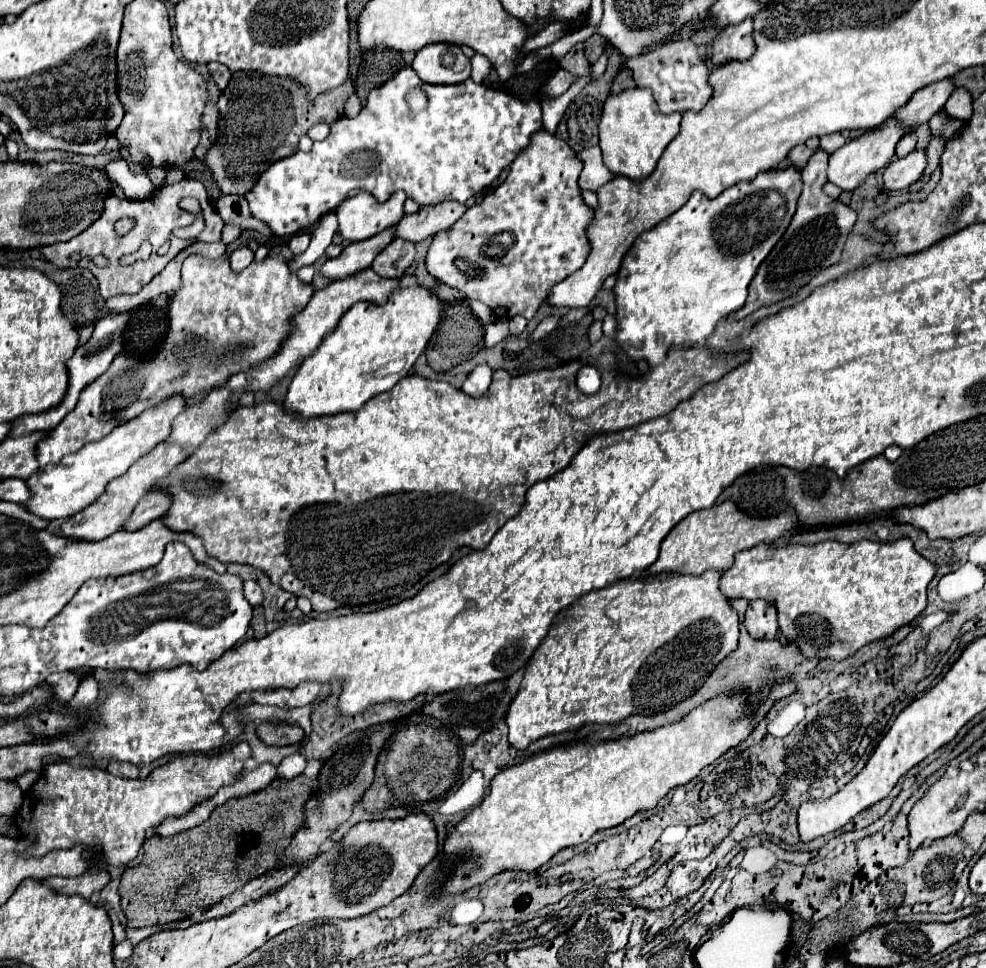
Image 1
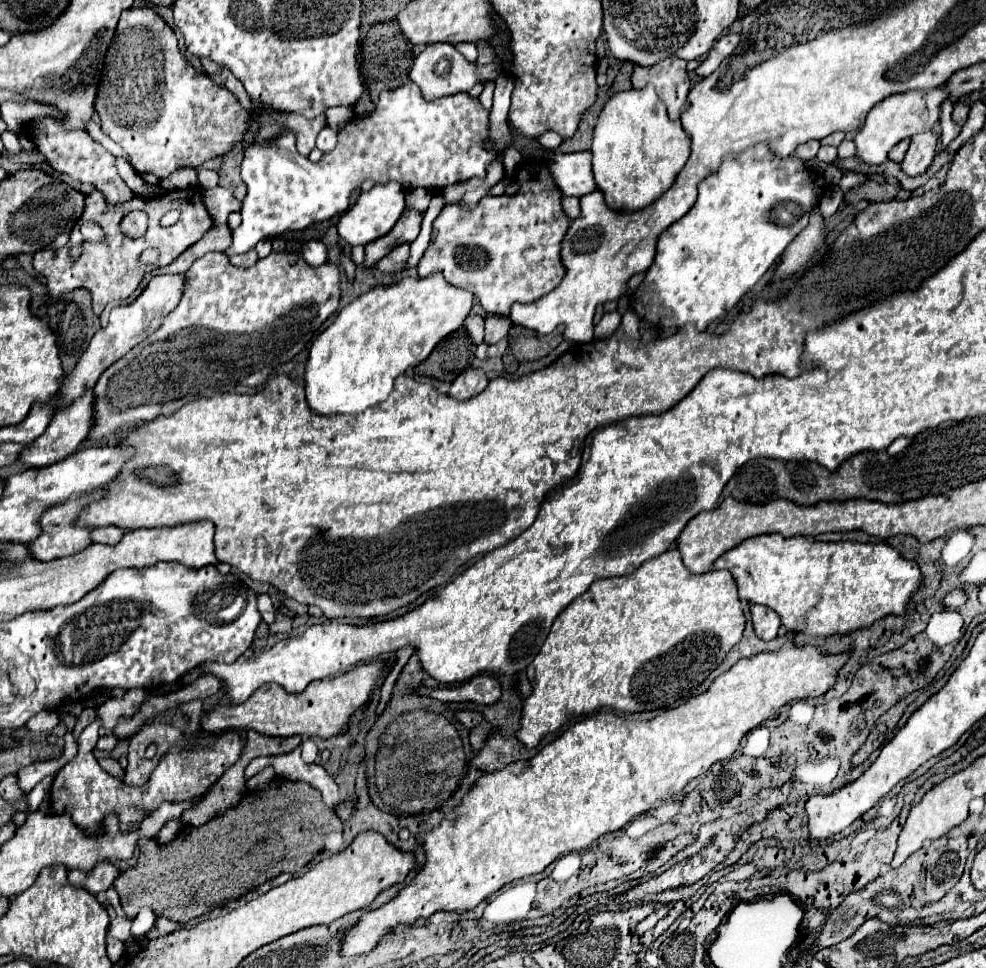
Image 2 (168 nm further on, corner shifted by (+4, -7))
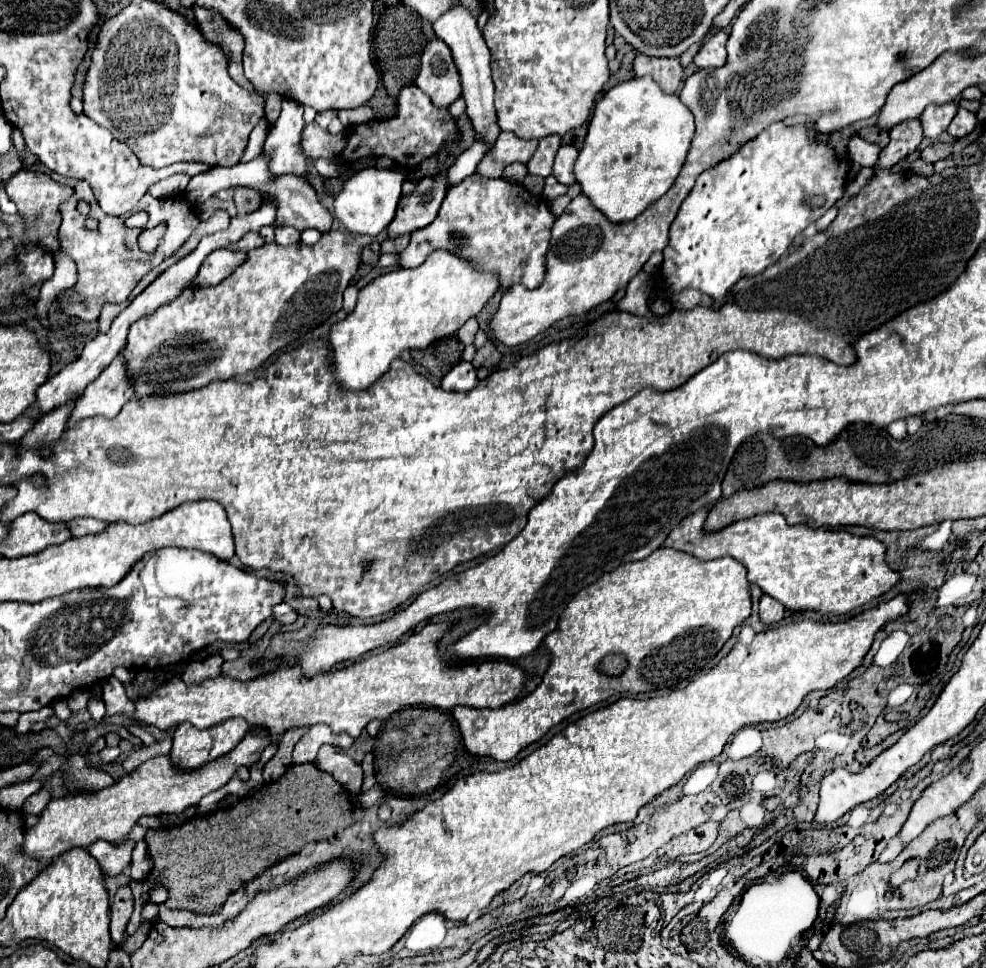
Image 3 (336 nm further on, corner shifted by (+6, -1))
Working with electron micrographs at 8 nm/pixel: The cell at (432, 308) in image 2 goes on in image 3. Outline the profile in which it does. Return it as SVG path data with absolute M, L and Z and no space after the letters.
M445 248L433 250L427 256L427 260L415 270L399 268L375 278L359 292L355 310L345 320L335 324L327 336L327 340L335 350L333 362L335 362L335 376L339 378L339 384L349 390L363 390L371 386L387 372L391 360L401 356L403 350L415 350L415 348L423 350L433 340L455 334L469 318L477 316L485 308L485 304L495 296L499 288L501 282L495 272L481 272L469 260L459 258L457 254Z

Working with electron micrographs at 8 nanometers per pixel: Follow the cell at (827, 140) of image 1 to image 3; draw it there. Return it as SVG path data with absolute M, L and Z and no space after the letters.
M853 136L849 142L849 156L855 164L863 166L863 168L871 168L877 164L879 154L881 154L881 146L875 142L865 142L859 136Z

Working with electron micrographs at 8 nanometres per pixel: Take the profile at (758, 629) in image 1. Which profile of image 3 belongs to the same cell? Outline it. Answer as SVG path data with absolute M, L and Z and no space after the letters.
M765 594L759 602L759 616L763 624L777 624L785 616L785 606L779 600Z

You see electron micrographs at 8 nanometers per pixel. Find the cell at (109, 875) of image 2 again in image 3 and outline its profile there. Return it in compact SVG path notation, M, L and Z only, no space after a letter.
M97 840L89 846L89 852L93 858L97 858L97 862L105 874L121 874L123 868L129 866L129 862L131 862L133 846L135 846L133 840L123 840L119 844Z

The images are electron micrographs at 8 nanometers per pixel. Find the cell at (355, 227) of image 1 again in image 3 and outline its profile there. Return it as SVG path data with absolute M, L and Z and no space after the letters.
M375 166L357 170L343 182L341 192L335 196L335 220L351 234L377 236L395 216L403 180L405 176L397 170L379 170Z

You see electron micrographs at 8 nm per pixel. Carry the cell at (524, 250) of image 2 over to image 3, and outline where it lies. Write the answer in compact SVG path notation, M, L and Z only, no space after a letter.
M471 174L451 186L437 218L411 234L407 250L399 252L399 268L417 268L431 250L443 246L453 254L473 260L481 270L495 270L501 280L501 292L513 284L537 288L545 278L545 252L551 238L555 216L547 204L539 202L525 188L515 188L505 178L485 178Z

